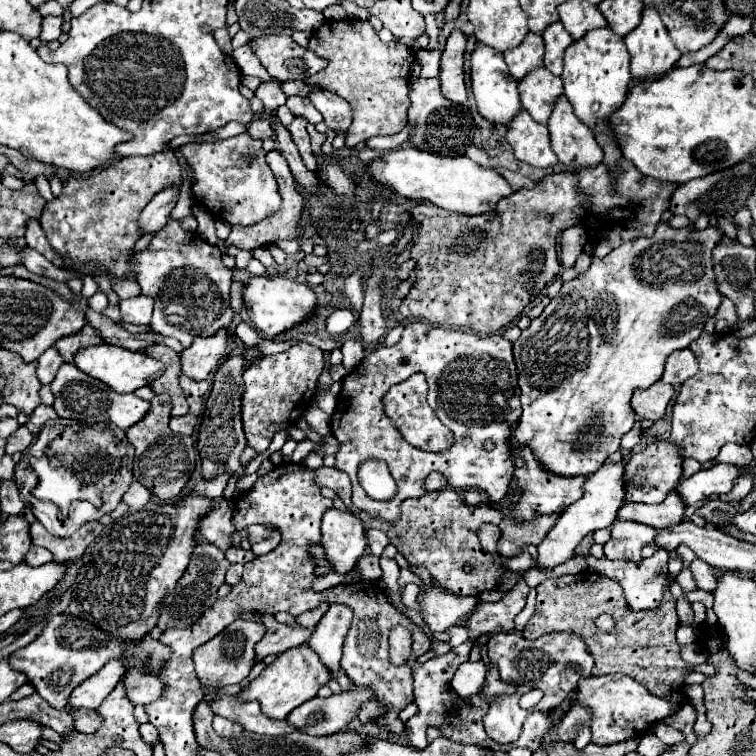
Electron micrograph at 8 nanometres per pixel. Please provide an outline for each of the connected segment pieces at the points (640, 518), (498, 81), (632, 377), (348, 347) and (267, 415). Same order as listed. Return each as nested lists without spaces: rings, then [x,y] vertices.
[[[676,490],[666,496],[664,502],[660,504],[634,504],[628,502],[620,508],[618,518],[620,520],[632,520],[632,522],[642,522],[652,528],[664,528],[664,526],[676,526],[684,520],[684,502]]]
[[[476,44],[476,50],[470,62],[472,62],[472,92],[478,104],[478,112],[490,124],[508,126],[508,122],[512,122],[512,118],[522,110],[522,104],[520,104],[520,94],[518,94],[518,82],[508,74],[508,66],[502,54],[492,50],[490,46]]]
[[[660,222],[656,226],[656,232],[652,238],[636,238],[632,242],[620,244],[616,250],[612,250],[604,258],[592,258],[592,264],[586,272],[578,274],[574,280],[564,282],[562,290],[556,298],[550,300],[550,304],[544,308],[542,316],[534,318],[532,324],[522,330],[520,338],[514,342],[514,360],[518,368],[518,384],[522,390],[522,418],[512,432],[512,444],[514,446],[528,446],[534,454],[534,458],[540,462],[540,466],[552,474],[560,476],[590,476],[594,474],[610,454],[614,454],[620,448],[620,438],[632,430],[636,422],[636,414],[630,406],[630,398],[634,390],[638,388],[648,388],[654,382],[658,382],[664,374],[664,364],[666,358],[674,350],[688,348],[704,330],[704,324],[708,318],[712,318],[722,302],[722,294],[718,292],[716,286],[716,274],[714,274],[714,264],[712,264],[712,250],[714,246],[722,240],[724,232],[718,226],[708,226],[706,230],[698,230],[694,226],[686,228],[672,228],[668,222]]]
[[[348,338],[348,340],[344,340],[344,344],[342,344],[342,354],[344,354],[342,364],[344,364],[344,368],[350,370],[350,368],[358,366],[360,360],[364,358],[364,348],[362,348],[362,344],[356,342],[354,338]]]
[[[298,342],[290,350],[274,356],[264,356],[256,360],[244,372],[246,392],[242,398],[242,420],[248,446],[258,454],[266,452],[272,436],[278,430],[288,430],[296,424],[296,420],[306,412],[306,408],[314,402],[314,394],[318,390],[318,376],[324,368],[322,350],[308,344]]]

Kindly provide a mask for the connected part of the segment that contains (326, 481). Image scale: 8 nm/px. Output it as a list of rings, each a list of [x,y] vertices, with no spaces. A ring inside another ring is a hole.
[[[318,468],[316,470],[316,478],[318,478],[318,484],[320,486],[328,486],[328,488],[332,488],[340,498],[342,498],[342,502],[348,506],[348,502],[352,502],[350,500],[350,496],[352,496],[352,486],[350,486],[350,478],[342,472],[342,470],[338,470],[338,468]]]

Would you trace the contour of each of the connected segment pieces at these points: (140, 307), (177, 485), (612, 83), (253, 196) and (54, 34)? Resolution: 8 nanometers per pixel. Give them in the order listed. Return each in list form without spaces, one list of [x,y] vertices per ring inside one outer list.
[[[134,296],[128,300],[120,300],[120,318],[122,322],[128,324],[150,324],[150,316],[152,316],[152,298],[148,296]]]
[[[160,394],[152,398],[152,410],[148,412],[148,416],[130,426],[126,430],[126,436],[130,440],[130,444],[136,448],[136,456],[134,456],[134,478],[138,482],[142,482],[144,486],[148,486],[152,490],[154,496],[158,496],[160,500],[174,500],[178,498],[180,490],[186,486],[186,482],[190,480],[194,468],[196,468],[196,448],[190,436],[180,436],[168,428],[170,422],[170,396],[168,394]]]
[[[610,28],[590,30],[582,40],[574,42],[564,56],[564,96],[574,108],[574,114],[594,132],[612,132],[610,118],[626,100],[630,74],[630,54],[624,40]]]
[[[248,132],[214,144],[184,144],[180,146],[180,152],[194,170],[194,198],[214,214],[220,212],[220,220],[232,226],[250,226],[280,208],[282,198],[272,170],[264,160],[266,152],[262,150],[262,142],[254,140]]]
[[[46,16],[42,22],[42,32],[40,32],[40,40],[42,42],[52,42],[58,40],[62,34],[62,16]]]

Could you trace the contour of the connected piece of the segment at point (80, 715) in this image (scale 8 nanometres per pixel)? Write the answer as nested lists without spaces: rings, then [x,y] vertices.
[[[70,708],[70,712],[74,716],[74,726],[78,732],[94,734],[102,724],[102,718],[94,710],[72,710]]]

